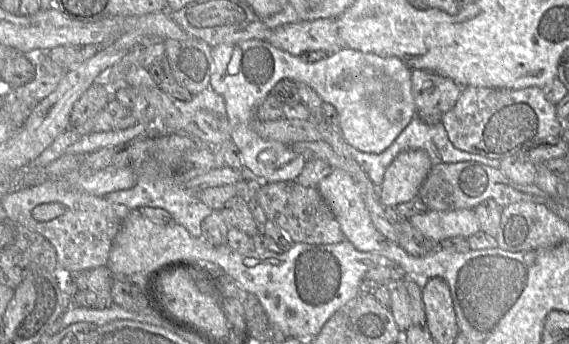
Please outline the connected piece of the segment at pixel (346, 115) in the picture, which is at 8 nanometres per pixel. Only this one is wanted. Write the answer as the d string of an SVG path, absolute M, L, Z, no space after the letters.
M249 39L212 47L212 58L209 86L224 99L231 141L241 152L243 167L263 184L296 181L306 163L290 145L264 140L250 128L258 105L284 79L310 86L324 103L334 106L339 117L339 132L350 146L361 152L382 153L417 115L411 86L412 69L395 56L380 57L342 48L320 61L308 63L265 40Z

